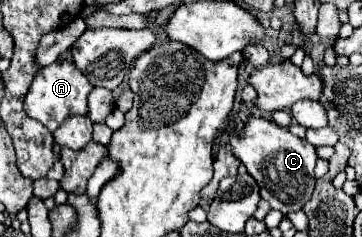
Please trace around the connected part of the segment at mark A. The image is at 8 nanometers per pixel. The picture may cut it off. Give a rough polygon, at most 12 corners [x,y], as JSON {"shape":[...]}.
{"shape":[[70,59],[52,63],[24,99],[28,117],[56,131],[88,113],[94,85]]}

